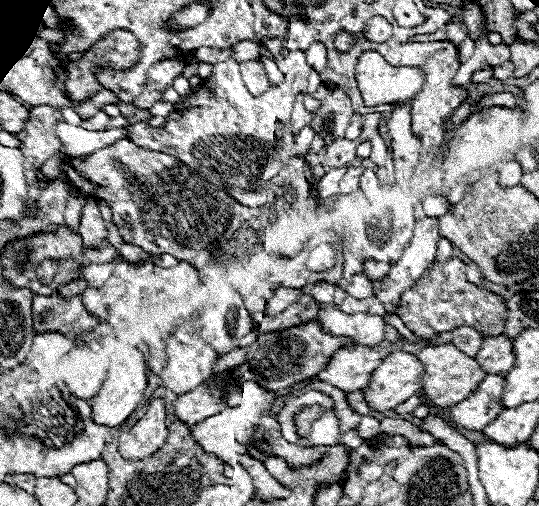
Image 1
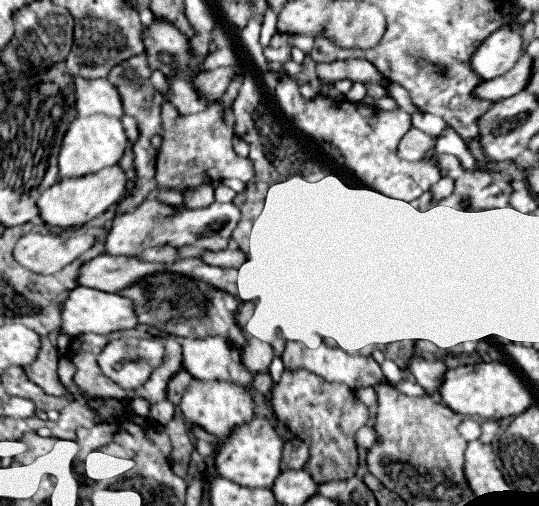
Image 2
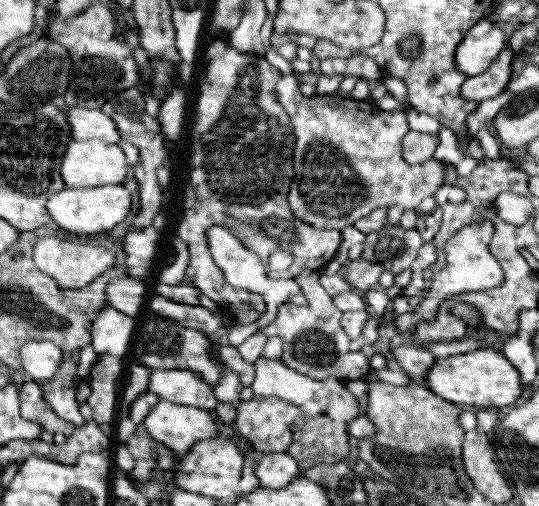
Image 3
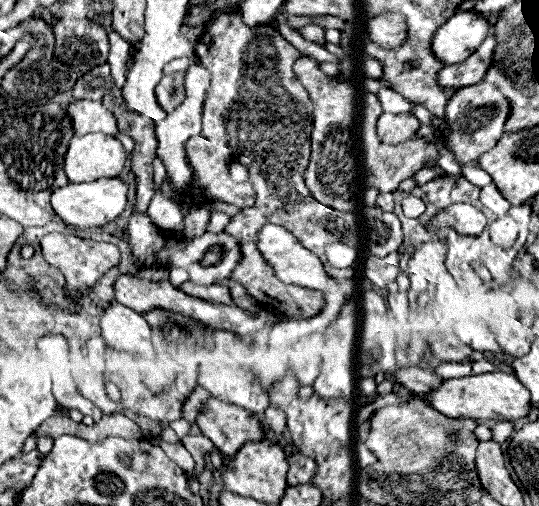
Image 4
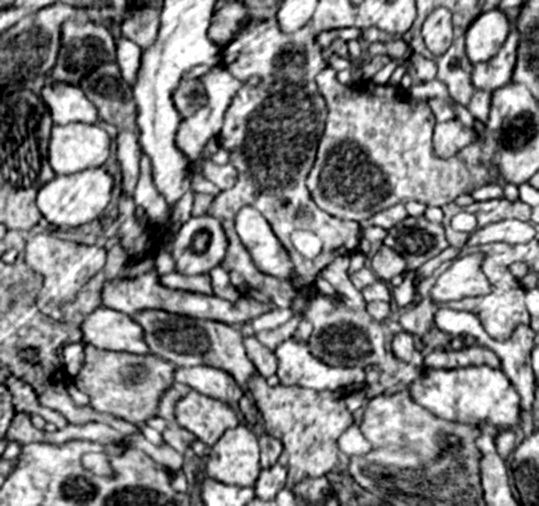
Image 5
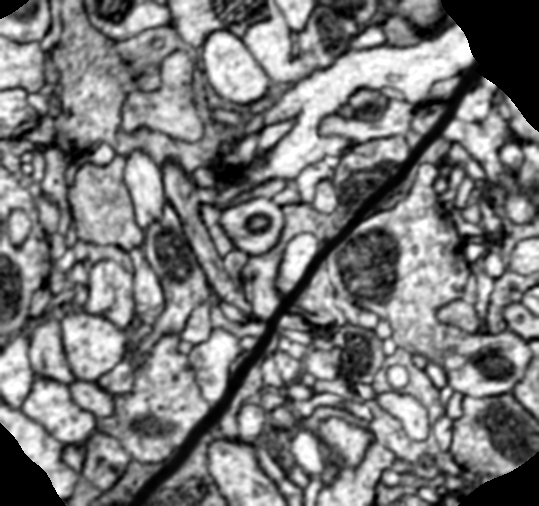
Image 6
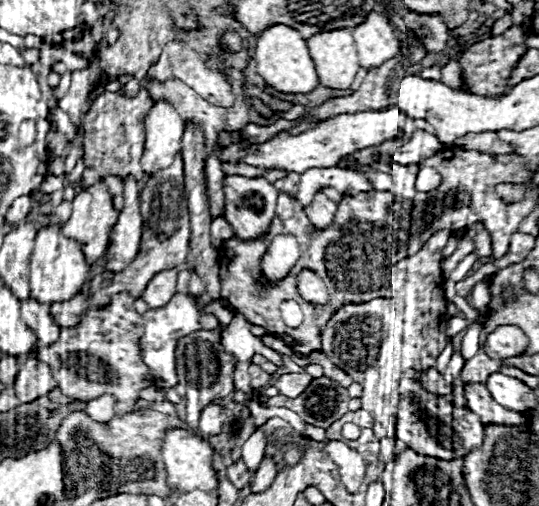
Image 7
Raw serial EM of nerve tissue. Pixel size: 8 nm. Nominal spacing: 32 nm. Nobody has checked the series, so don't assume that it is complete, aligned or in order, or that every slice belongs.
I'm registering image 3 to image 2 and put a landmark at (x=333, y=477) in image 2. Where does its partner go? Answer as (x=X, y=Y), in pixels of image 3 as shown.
(x=319, y=461)

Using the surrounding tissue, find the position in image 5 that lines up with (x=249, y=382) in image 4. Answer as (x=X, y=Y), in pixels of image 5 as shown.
(x=224, y=376)

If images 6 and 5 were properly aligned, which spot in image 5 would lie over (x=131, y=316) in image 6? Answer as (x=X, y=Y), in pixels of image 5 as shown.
(x=228, y=411)

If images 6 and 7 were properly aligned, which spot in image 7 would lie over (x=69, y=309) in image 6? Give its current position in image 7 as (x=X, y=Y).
(x=47, y=227)

